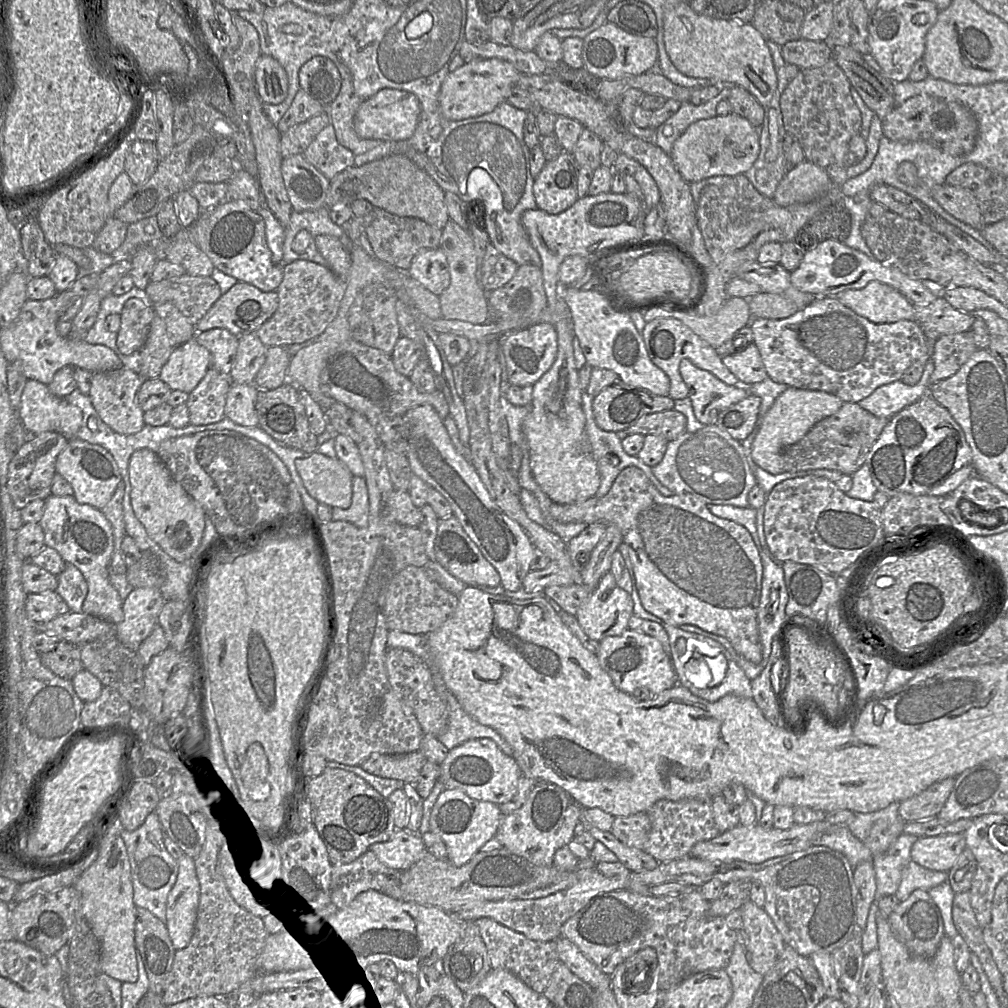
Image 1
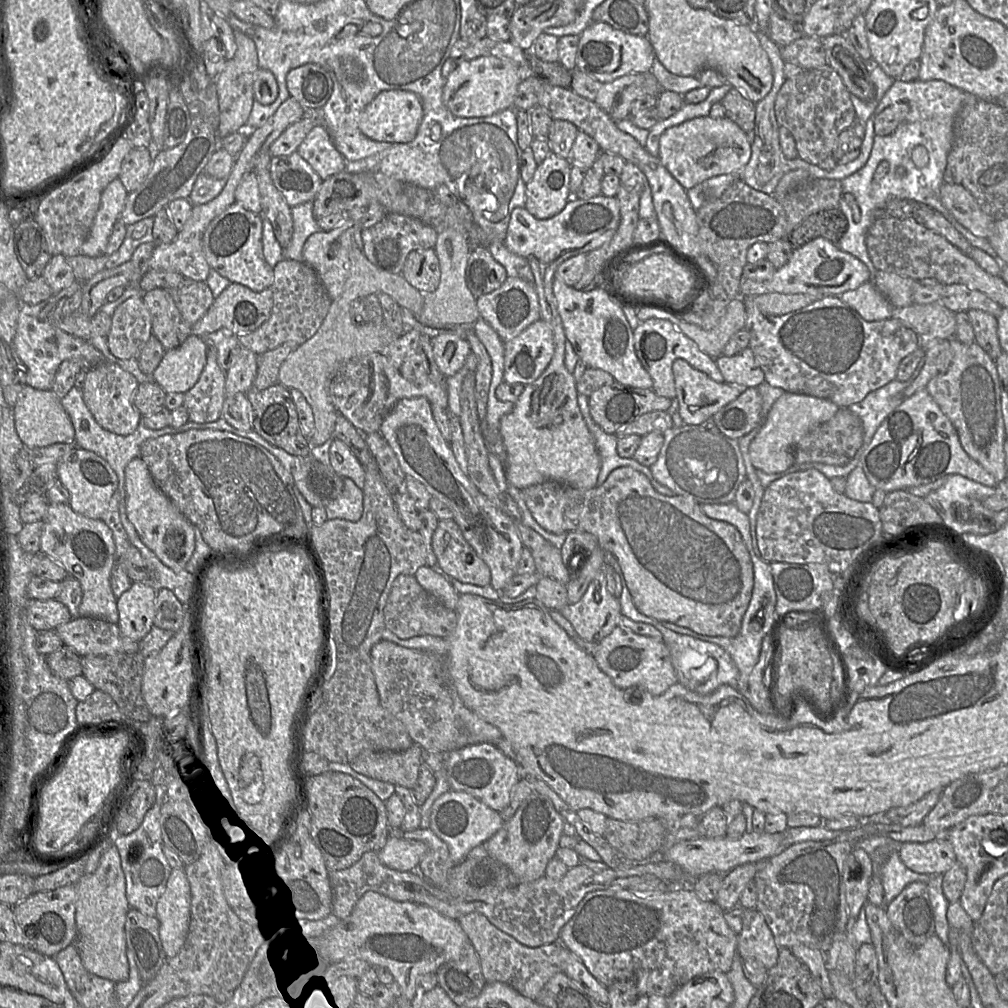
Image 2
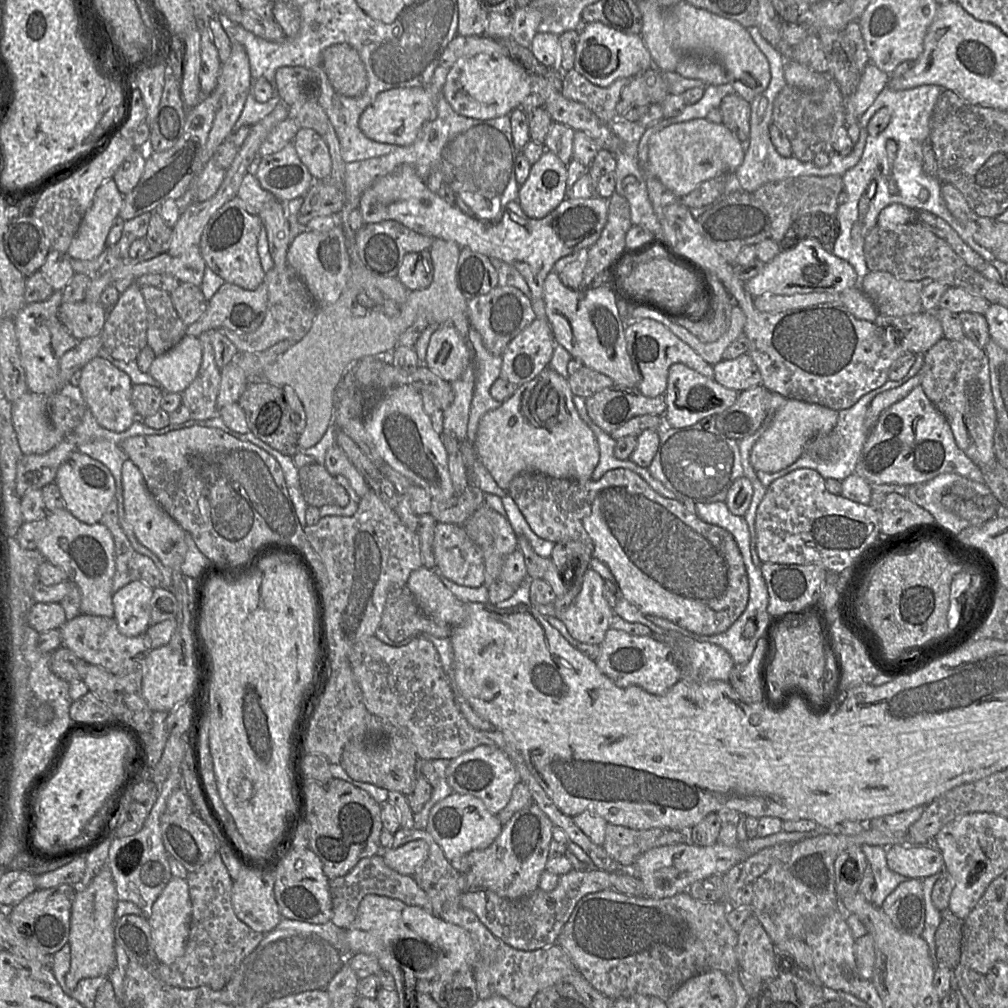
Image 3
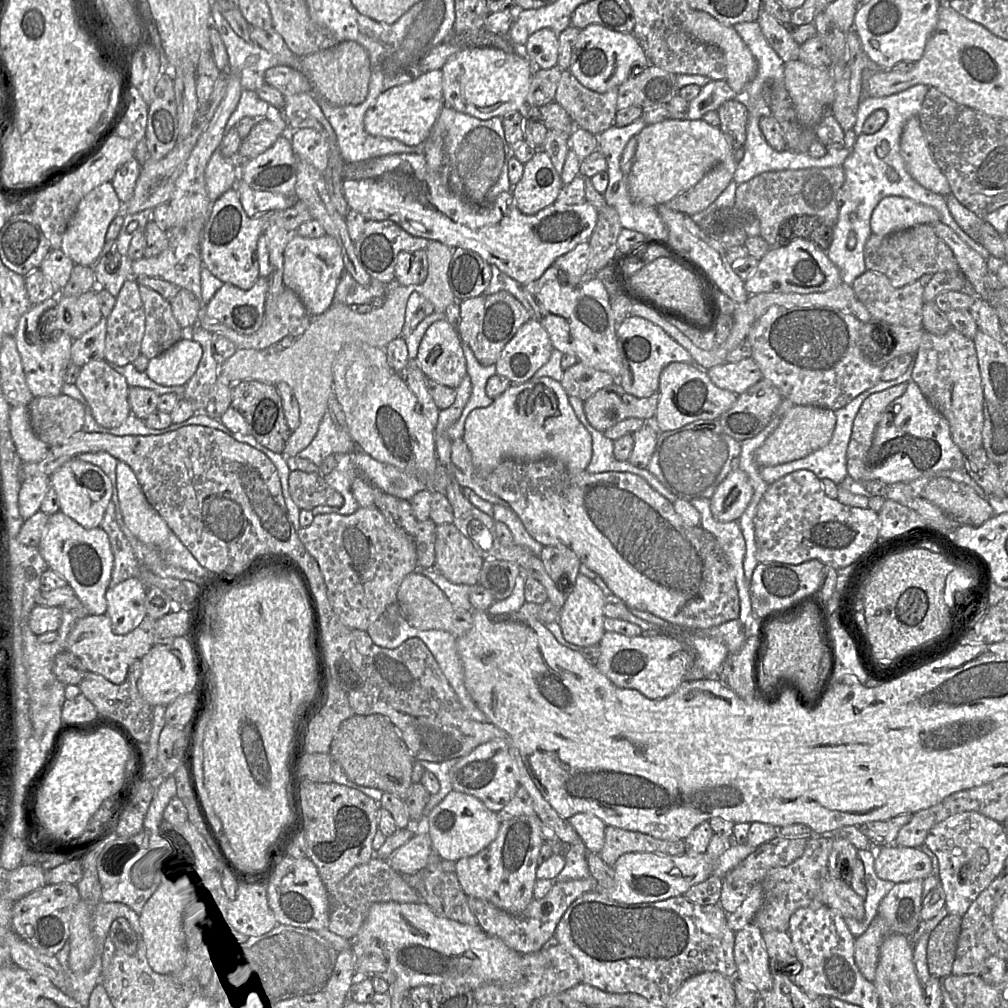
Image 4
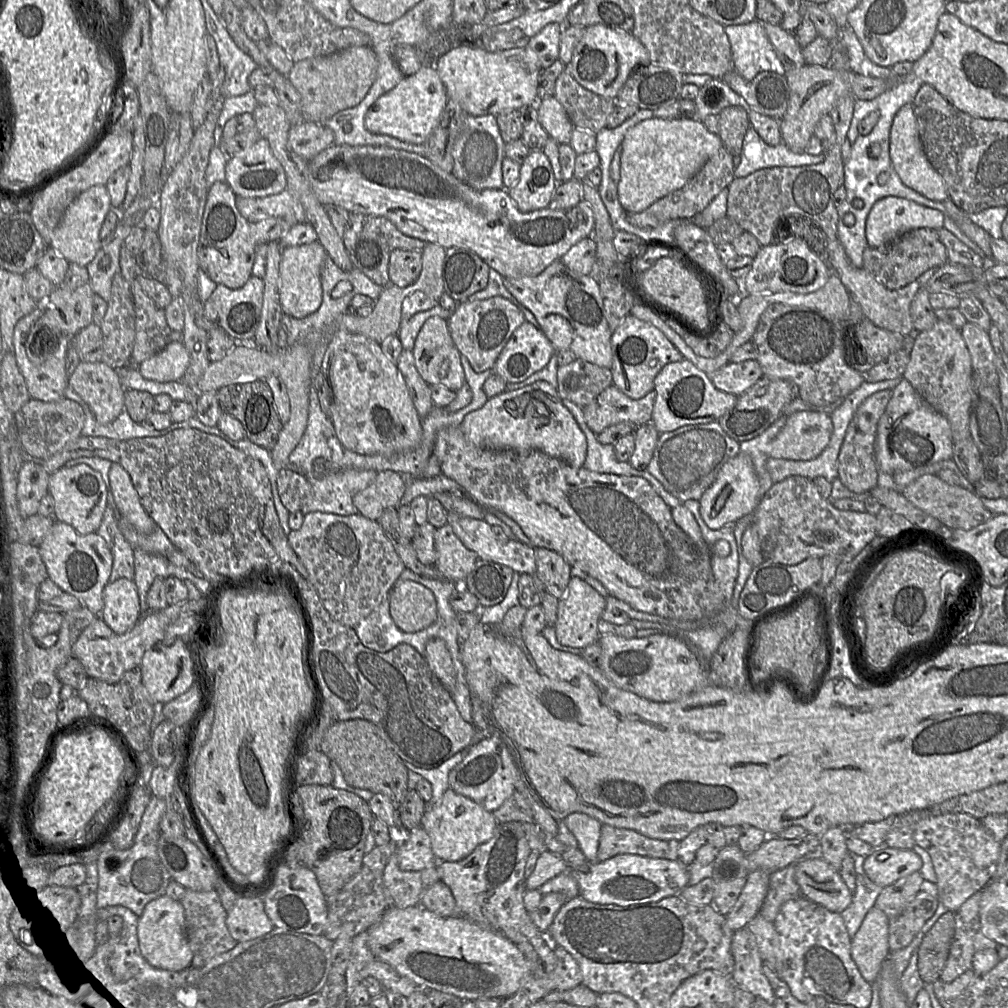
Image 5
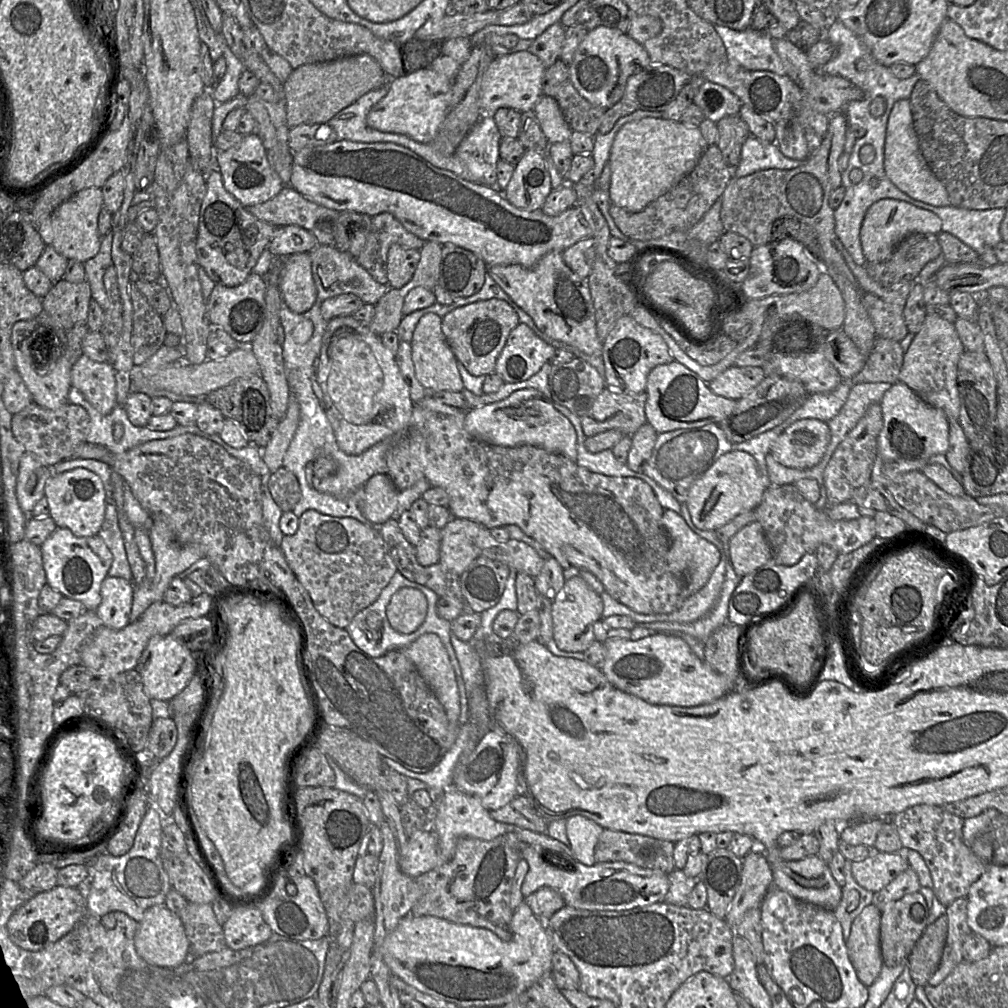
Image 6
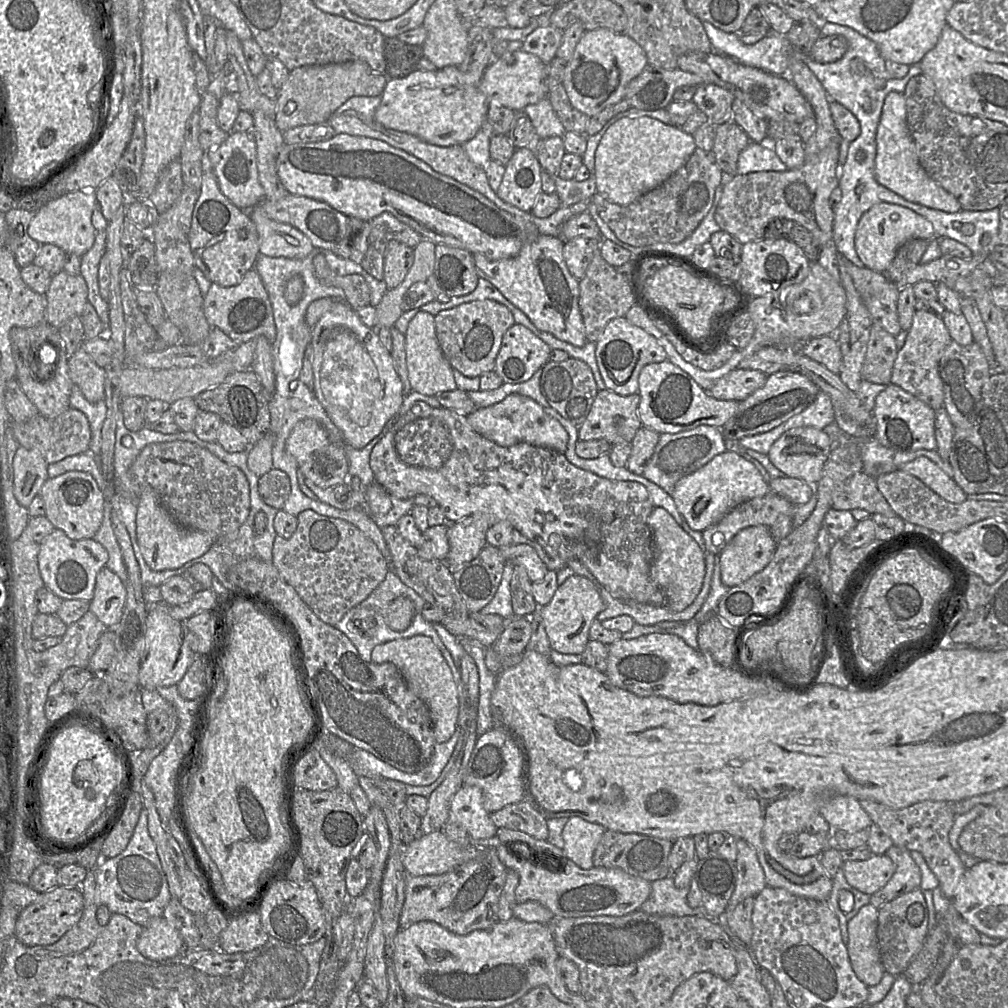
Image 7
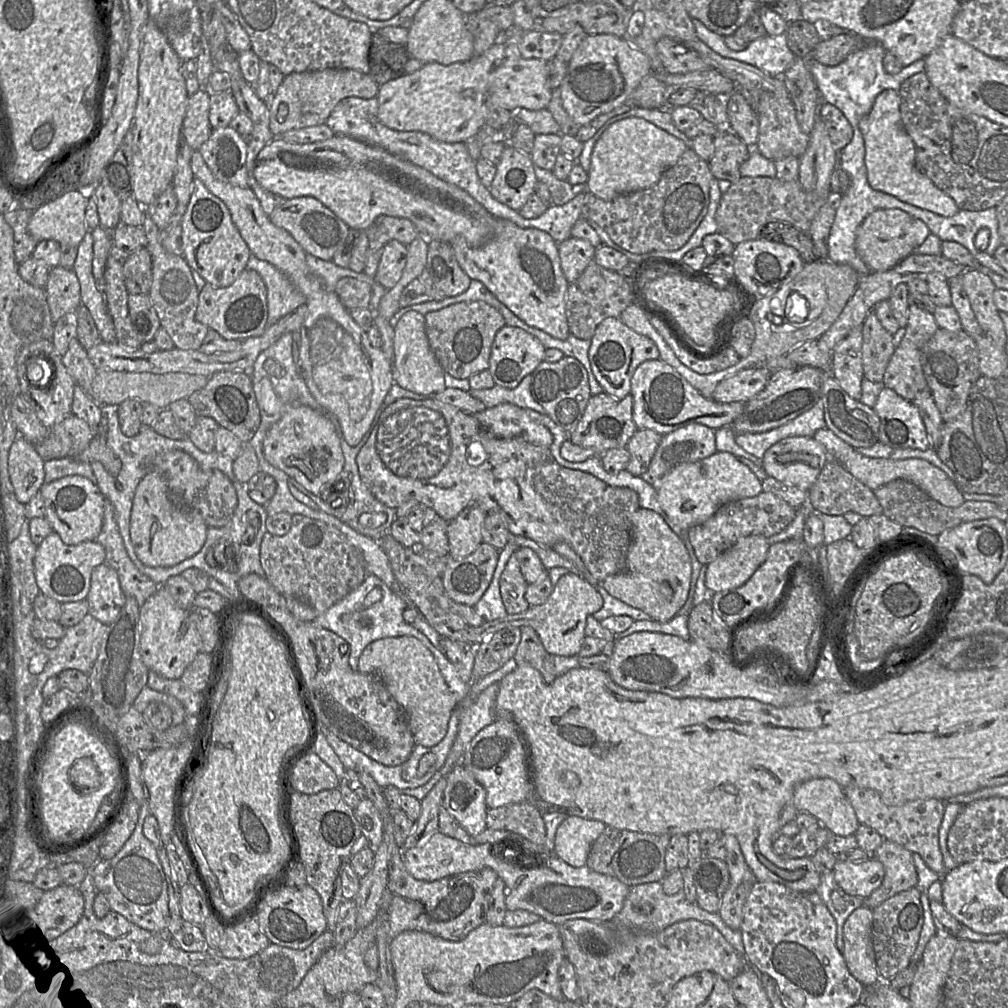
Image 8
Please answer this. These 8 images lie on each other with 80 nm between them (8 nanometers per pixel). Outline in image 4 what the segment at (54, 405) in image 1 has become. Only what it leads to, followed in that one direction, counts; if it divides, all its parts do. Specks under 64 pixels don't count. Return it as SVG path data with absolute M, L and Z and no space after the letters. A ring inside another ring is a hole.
M27 406L11 407L10 431L22 463L36 463L48 453L49 447L33 432Z

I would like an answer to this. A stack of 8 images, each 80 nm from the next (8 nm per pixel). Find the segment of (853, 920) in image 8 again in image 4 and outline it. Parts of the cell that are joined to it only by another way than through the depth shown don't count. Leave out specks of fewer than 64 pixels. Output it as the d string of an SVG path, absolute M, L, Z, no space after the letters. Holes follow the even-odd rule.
M877 915L867 930L854 941L855 963L867 981L873 982L875 978L880 947L889 933L885 919Z

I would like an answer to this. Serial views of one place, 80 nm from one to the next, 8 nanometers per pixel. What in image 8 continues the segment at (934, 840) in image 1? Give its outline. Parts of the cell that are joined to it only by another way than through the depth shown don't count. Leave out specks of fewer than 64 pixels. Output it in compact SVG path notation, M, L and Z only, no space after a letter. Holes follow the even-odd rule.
M869 856L861 861L838 860L833 868L837 885L848 895L868 898L884 878L883 864Z

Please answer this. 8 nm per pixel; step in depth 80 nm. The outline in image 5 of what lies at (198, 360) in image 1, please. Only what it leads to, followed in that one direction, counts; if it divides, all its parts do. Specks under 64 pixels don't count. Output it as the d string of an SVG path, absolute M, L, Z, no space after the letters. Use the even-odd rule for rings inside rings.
M170 342L163 350L139 365L139 372L148 380L157 382L181 381L190 356L183 342Z

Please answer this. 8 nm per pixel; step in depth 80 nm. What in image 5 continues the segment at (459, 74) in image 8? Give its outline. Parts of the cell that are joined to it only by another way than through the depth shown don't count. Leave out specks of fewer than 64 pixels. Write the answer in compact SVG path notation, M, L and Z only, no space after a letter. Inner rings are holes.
M426 63L416 73L405 76L393 89L373 103L365 115L365 127L375 134L423 144L438 125L448 99L447 91L433 63Z

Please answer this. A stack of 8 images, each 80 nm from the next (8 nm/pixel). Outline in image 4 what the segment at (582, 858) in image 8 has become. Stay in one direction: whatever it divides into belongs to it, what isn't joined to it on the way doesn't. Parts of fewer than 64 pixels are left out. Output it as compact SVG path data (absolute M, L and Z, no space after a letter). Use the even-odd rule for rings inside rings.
M576 813L569 819L586 849L590 853L598 854L604 846L606 824L597 816L586 813Z

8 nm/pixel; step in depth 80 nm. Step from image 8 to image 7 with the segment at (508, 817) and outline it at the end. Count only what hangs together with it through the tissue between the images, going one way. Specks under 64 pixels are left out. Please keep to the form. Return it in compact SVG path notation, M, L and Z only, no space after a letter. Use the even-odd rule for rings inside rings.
M526 798L489 813L493 824L499 828L519 830L539 840L547 840L548 828L543 815Z

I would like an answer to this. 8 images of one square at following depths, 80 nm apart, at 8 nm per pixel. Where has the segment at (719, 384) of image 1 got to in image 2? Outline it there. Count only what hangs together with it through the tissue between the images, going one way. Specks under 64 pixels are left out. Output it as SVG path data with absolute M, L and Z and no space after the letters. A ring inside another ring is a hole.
M678 359L672 365L678 413L687 425L699 425L739 397L743 389L726 382L718 383L705 373L693 368L687 361Z

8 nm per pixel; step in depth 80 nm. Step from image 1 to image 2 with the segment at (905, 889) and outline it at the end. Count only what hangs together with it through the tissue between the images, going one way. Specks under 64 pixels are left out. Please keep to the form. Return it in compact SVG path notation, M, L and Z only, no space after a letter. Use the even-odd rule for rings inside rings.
M893 852L880 868L880 878L884 890L884 908L910 883L927 884L933 875L919 874L908 869L899 854Z

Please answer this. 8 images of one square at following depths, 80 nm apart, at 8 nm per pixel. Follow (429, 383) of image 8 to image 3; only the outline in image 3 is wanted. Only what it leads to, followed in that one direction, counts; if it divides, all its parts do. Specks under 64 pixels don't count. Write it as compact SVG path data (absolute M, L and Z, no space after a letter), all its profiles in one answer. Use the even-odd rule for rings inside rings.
M450 323L439 325L429 339L424 365L450 383L462 375L469 363L471 363L471 350L459 335L457 329Z

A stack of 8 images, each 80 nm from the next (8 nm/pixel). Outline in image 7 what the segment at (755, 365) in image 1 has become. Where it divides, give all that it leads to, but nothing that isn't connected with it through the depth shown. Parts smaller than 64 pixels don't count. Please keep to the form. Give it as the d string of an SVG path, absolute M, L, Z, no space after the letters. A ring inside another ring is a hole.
M736 368L716 381L709 393L718 400L741 402L761 388L767 375L759 370Z

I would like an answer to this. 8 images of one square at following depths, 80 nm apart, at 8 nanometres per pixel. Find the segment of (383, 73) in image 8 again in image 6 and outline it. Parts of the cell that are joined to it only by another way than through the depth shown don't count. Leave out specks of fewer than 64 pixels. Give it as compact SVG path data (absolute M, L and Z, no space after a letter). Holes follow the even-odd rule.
M413 37L404 43L400 49L405 73L429 67L435 58L442 55L441 42Z

